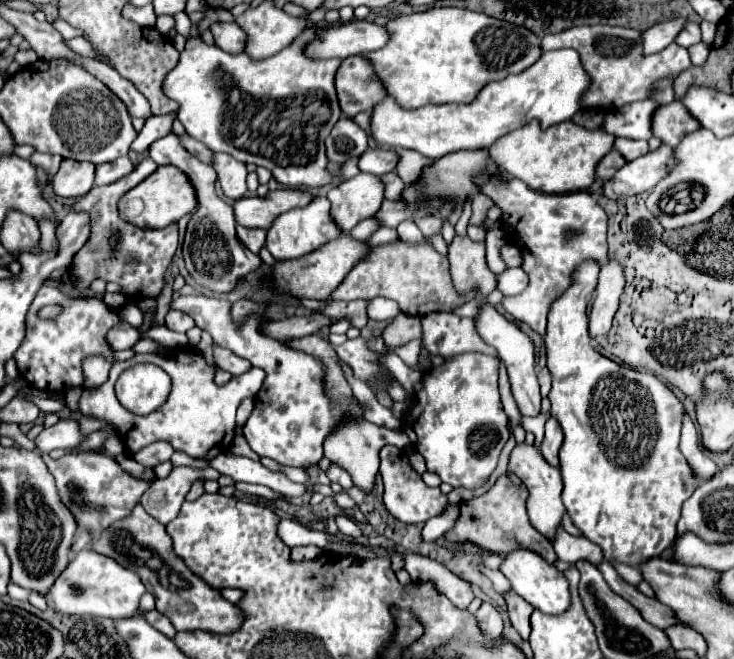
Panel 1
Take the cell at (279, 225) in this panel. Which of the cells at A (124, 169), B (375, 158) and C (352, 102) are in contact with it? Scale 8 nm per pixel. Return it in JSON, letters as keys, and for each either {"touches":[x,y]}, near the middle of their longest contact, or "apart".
{"A":"apart","B":"apart","C":"apart"}

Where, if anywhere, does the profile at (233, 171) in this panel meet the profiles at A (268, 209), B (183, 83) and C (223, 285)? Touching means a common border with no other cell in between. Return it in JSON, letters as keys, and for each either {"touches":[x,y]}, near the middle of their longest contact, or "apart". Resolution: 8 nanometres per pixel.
{"A":{"touches":[239,198]},"B":{"touches":[230,156]},"C":{"touches":[215,171]}}

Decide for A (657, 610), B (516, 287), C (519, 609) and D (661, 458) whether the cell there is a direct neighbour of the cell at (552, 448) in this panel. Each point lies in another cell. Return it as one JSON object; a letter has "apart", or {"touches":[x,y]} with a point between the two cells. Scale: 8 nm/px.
{"A":"apart","B":"apart","C":"apart","D":{"touches":[562,439]}}

